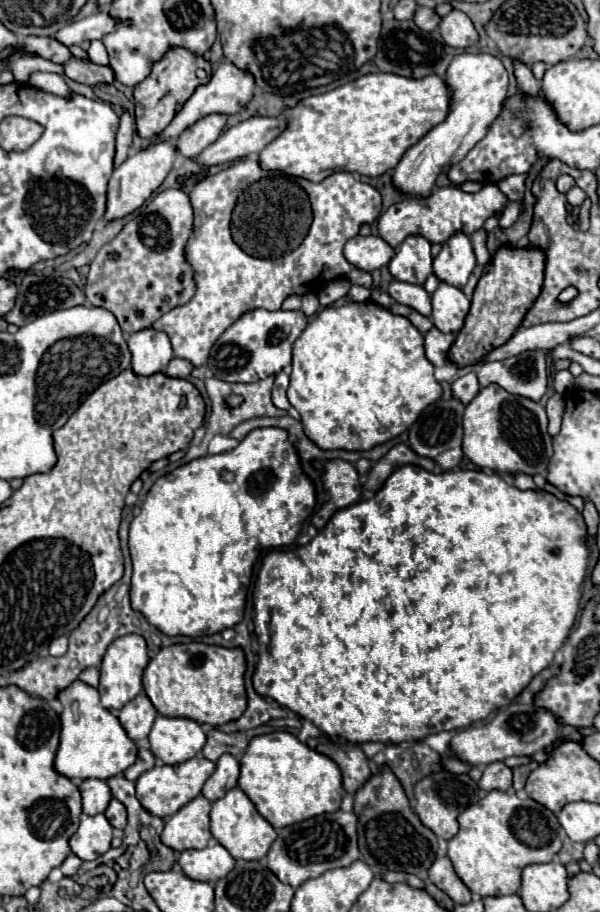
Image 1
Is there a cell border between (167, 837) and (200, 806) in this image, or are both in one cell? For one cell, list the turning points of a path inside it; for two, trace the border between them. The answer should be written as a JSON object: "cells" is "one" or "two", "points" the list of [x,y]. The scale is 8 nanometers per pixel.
{"cells":"one","points":[[180,831]]}

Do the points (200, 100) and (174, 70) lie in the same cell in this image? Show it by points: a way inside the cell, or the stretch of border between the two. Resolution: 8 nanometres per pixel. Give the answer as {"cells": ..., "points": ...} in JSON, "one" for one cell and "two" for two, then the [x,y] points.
{"cells":"two","points":[[150,140],[161,134],[161,131],[171,123],[175,115],[183,109],[189,97],[195,92],[195,89],[202,85],[204,81]]}

